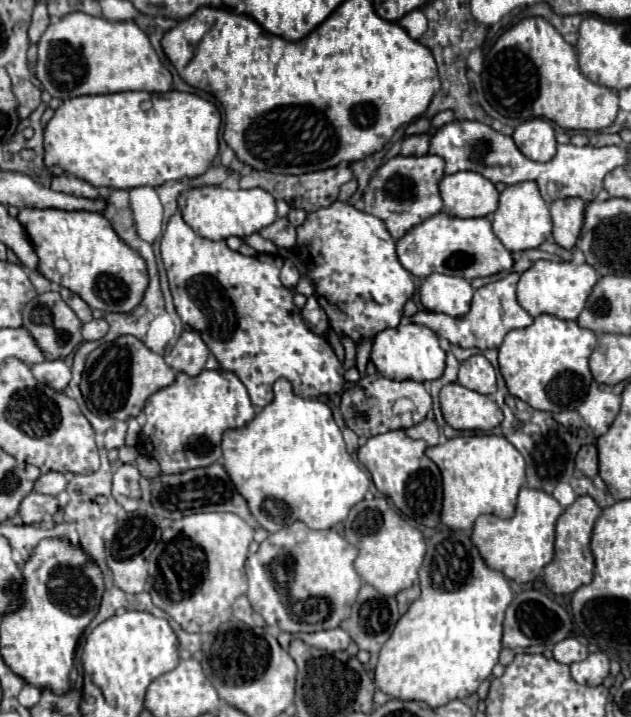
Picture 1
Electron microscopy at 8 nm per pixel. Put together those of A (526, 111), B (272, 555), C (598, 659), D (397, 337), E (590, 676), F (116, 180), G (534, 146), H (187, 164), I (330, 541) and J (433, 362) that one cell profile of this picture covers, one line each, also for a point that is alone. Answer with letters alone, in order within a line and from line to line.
A
B I
C E
D J
F H
G

